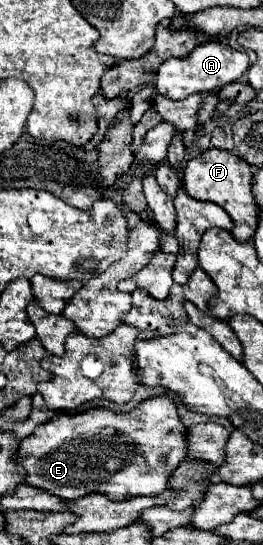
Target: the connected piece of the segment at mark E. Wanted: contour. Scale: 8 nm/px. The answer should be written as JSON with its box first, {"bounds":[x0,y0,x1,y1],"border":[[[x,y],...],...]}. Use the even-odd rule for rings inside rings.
{"bounds":[19,396,187,500],"border":[[[169,396],[143,400],[131,412],[113,412],[107,408],[89,408],[77,414],[59,414],[39,426],[29,438],[19,444],[19,462],[27,472],[27,484],[65,500],[77,500],[91,492],[107,494],[111,500],[127,496],[159,496],[167,490],[175,468],[187,460],[187,428],[181,422],[179,410]]]}

